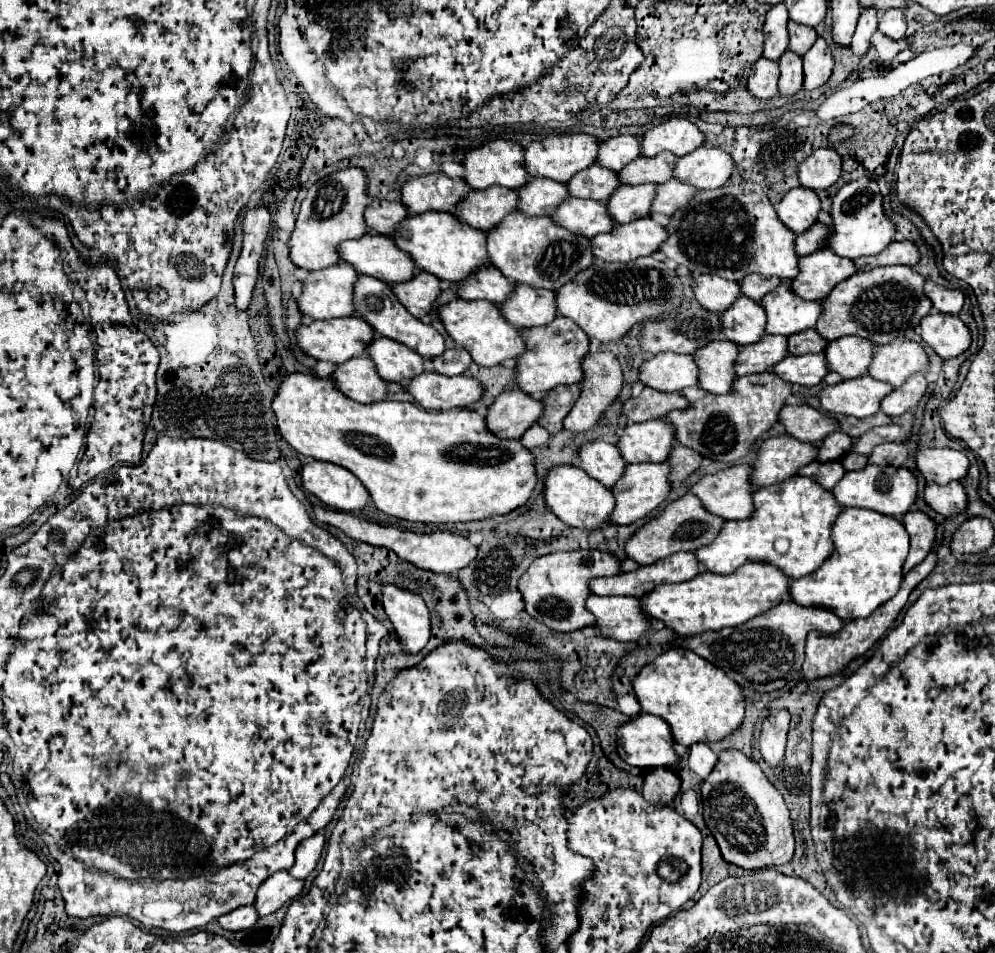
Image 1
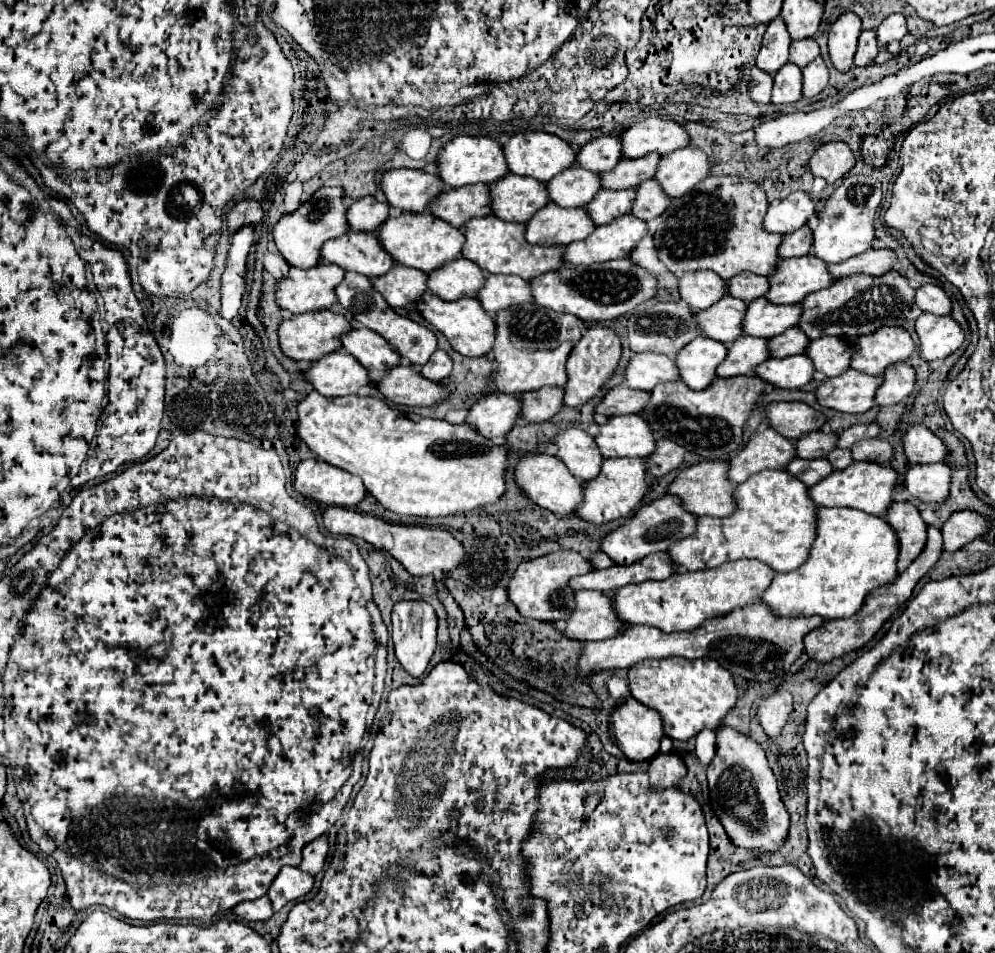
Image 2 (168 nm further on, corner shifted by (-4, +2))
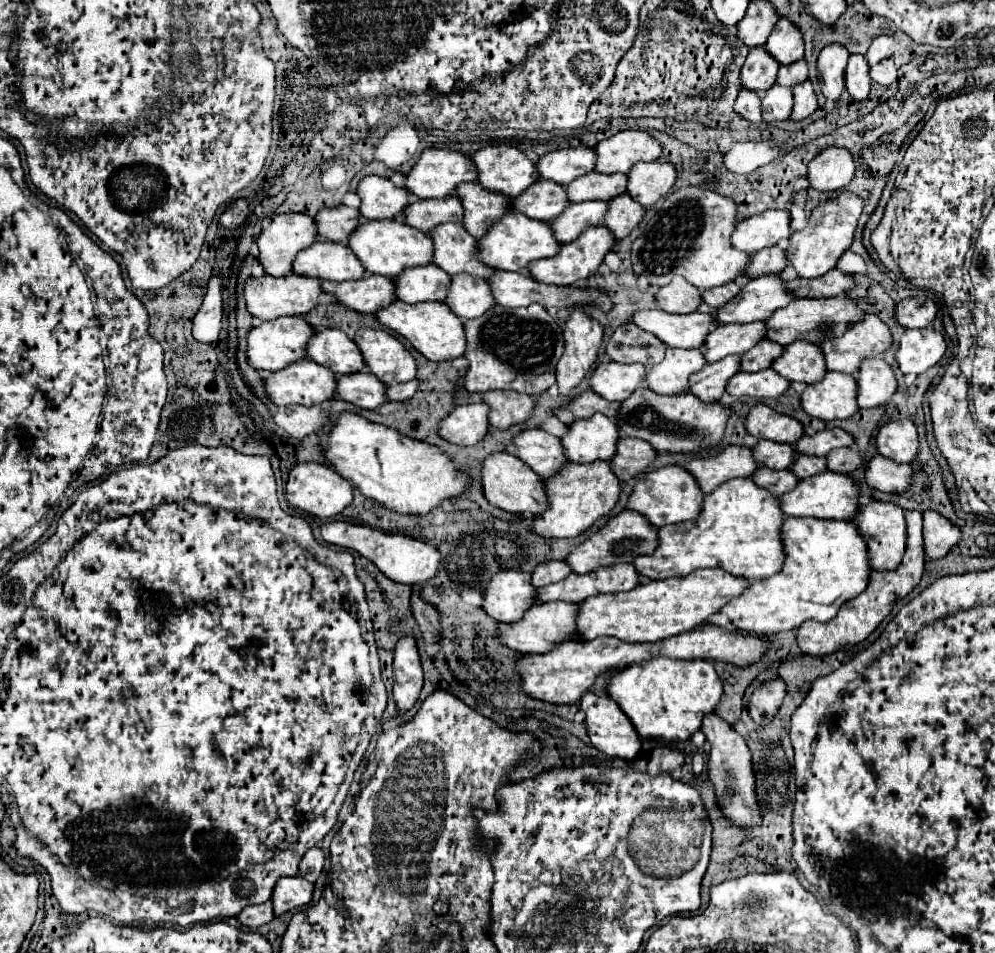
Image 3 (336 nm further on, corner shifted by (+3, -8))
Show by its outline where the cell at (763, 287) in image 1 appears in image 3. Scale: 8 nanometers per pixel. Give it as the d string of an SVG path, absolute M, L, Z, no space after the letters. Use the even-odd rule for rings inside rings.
M729 283L729 285L723 285L723 287L715 287L715 289L709 289L703 293L703 301L711 307L711 309L719 309L723 307L725 303L729 303L731 299L735 299L739 295L739 285L737 283Z

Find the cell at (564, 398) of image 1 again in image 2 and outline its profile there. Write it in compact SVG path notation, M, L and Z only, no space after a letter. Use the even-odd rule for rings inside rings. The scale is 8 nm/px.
M542 387L536 391L522 393L520 417L530 423L544 423L552 419L564 405L564 389L560 387Z

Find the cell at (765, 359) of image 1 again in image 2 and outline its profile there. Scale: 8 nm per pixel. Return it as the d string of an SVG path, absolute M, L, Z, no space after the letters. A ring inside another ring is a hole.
M738 337L730 349L726 359L718 365L716 377L736 377L752 373L756 365L766 361L768 355L768 341L762 337Z

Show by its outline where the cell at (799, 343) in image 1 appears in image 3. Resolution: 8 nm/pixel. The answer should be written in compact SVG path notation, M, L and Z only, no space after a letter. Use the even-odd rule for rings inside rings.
M763 339L761 343L757 343L757 347L749 349L745 355L741 355L741 369L743 371L761 371L761 369L769 369L771 363L781 355L783 345L771 341L771 339Z

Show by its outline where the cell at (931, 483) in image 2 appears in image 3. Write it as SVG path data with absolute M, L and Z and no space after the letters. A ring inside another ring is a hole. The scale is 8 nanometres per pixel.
M875 455L867 463L867 483L883 493L905 493L911 487L913 467L907 463L893 463L883 455Z

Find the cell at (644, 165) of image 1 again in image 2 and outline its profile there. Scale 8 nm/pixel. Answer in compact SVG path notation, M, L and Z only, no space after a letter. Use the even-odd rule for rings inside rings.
M648 153L646 157L640 157L640 159L620 159L614 169L610 169L608 173L600 173L602 187L634 189L642 181L654 177L658 161L660 161L658 153Z

